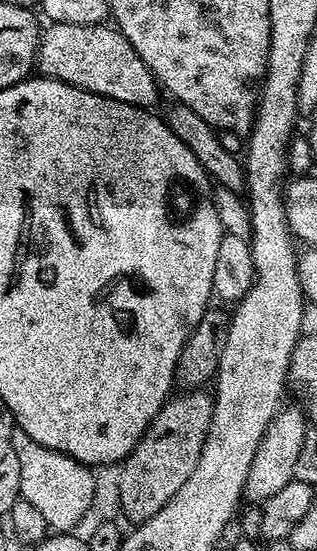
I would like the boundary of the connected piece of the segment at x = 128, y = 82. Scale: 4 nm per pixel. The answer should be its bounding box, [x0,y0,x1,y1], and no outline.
[36,24,160,109]

